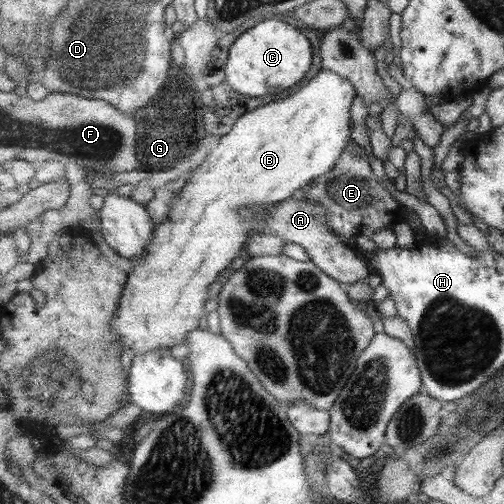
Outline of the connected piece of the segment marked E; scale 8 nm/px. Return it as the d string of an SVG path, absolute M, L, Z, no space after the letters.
M355 142L345 148L335 168L314 179L303 190L305 199L313 199L325 205L329 211L329 225L349 246L354 246L355 238L362 235L365 228L369 228L374 234L383 228L392 229L393 224L405 219L401 216L402 205L399 200L373 174L367 152Z

